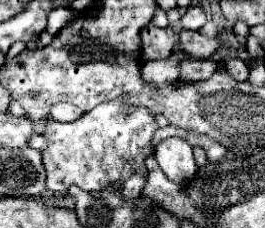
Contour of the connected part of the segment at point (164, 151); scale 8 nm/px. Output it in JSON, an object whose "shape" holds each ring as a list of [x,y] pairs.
{"shape":[[[167,137],[155,147],[155,159],[163,173],[175,183],[187,183],[193,179],[197,165],[193,159],[193,147],[181,137]]]}

